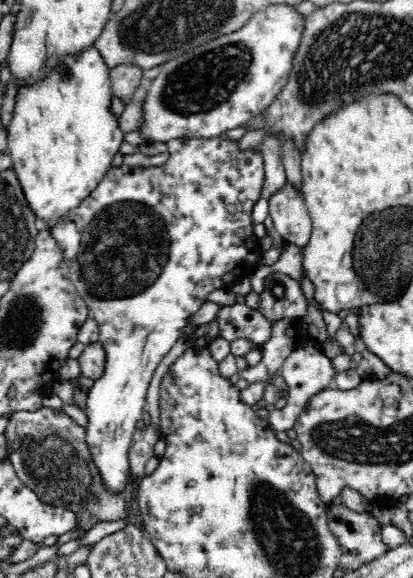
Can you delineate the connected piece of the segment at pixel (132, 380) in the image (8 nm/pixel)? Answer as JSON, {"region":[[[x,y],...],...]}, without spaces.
{"region":[[[211,137],[204,138],[180,138],[167,142],[168,161],[160,166],[150,167],[130,167],[121,164],[111,167],[104,174],[103,180],[97,185],[97,188],[77,207],[74,208],[63,221],[63,224],[51,229],[51,236],[60,246],[64,259],[70,268],[72,283],[76,286],[78,293],[86,302],[89,309],[89,315],[98,324],[99,342],[102,344],[105,352],[105,370],[94,385],[89,389],[88,399],[86,399],[85,413],[88,416],[88,427],[86,427],[86,440],[92,459],[96,467],[100,470],[103,482],[108,490],[112,492],[123,493],[128,473],[131,469],[128,465],[128,447],[132,443],[133,434],[137,431],[136,423],[138,420],[146,418],[142,407],[146,403],[146,395],[155,369],[158,367],[164,357],[174,344],[179,340],[182,328],[190,323],[192,316],[206,302],[206,295],[216,291],[216,289],[232,290],[232,287],[240,283],[244,277],[250,277],[254,271],[260,269],[262,250],[259,248],[259,242],[252,232],[252,208],[261,197],[265,180],[264,158],[258,150],[241,149],[238,146],[238,139]]]}

